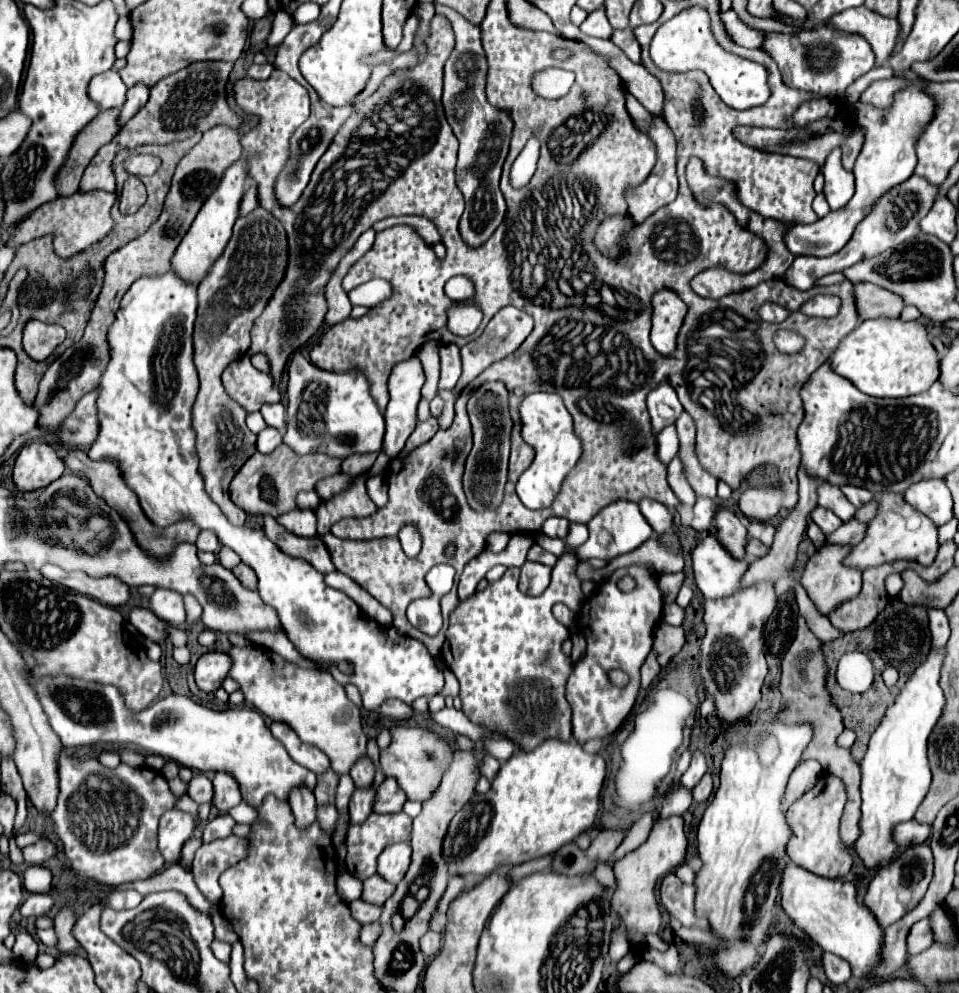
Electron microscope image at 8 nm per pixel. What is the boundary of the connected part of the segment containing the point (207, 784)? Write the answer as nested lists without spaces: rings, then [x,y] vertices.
[[[194,774],[194,778],[188,782],[188,796],[196,802],[196,804],[206,804],[212,802],[214,790],[212,790],[212,780],[206,774]]]

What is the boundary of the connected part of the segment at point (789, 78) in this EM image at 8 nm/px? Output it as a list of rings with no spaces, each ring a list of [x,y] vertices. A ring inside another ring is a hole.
[[[828,26],[812,28],[800,34],[768,32],[762,48],[770,52],[770,56],[776,60],[784,84],[788,84],[790,88],[810,90],[828,98],[842,96],[850,84],[854,84],[860,76],[874,68],[874,52],[862,36],[840,32]]]

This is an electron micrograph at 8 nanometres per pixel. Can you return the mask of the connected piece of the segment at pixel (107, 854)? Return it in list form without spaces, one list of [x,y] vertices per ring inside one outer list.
[[[60,750],[58,760],[58,778],[60,778],[60,794],[58,804],[50,812],[54,834],[66,846],[66,858],[70,860],[72,870],[80,878],[96,880],[106,886],[120,886],[124,882],[146,880],[164,868],[164,858],[156,848],[156,828],[158,820],[166,810],[172,810],[178,798],[170,792],[168,782],[162,774],[154,774],[156,770],[142,766],[132,768],[120,762],[116,768],[104,768],[98,760],[76,760]]]

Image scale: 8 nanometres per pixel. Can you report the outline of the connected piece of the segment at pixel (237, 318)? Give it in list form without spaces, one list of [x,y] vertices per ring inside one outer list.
[[[258,206],[248,216],[242,216],[236,220],[234,234],[232,234],[228,246],[224,248],[222,256],[212,264],[210,272],[204,276],[204,280],[198,286],[198,318],[196,318],[196,326],[194,326],[194,364],[196,364],[196,370],[200,376],[200,392],[196,396],[196,404],[192,410],[192,426],[196,428],[196,434],[198,434],[196,450],[198,450],[198,458],[200,458],[200,474],[206,482],[208,496],[212,500],[228,500],[228,520],[232,520],[232,524],[238,524],[238,526],[246,522],[246,512],[232,502],[230,482],[236,476],[236,472],[242,468],[242,464],[256,452],[256,436],[250,430],[246,434],[246,424],[244,424],[246,412],[238,404],[232,404],[232,400],[228,400],[228,396],[224,396],[224,386],[222,386],[220,374],[224,372],[224,368],[230,362],[234,362],[236,358],[246,354],[248,344],[250,344],[252,322],[256,320],[256,316],[260,316],[260,312],[264,310],[264,304],[268,304],[276,284],[280,284],[280,280],[284,276],[286,248],[288,248],[286,232],[284,232],[280,220],[276,220],[264,208]]]

